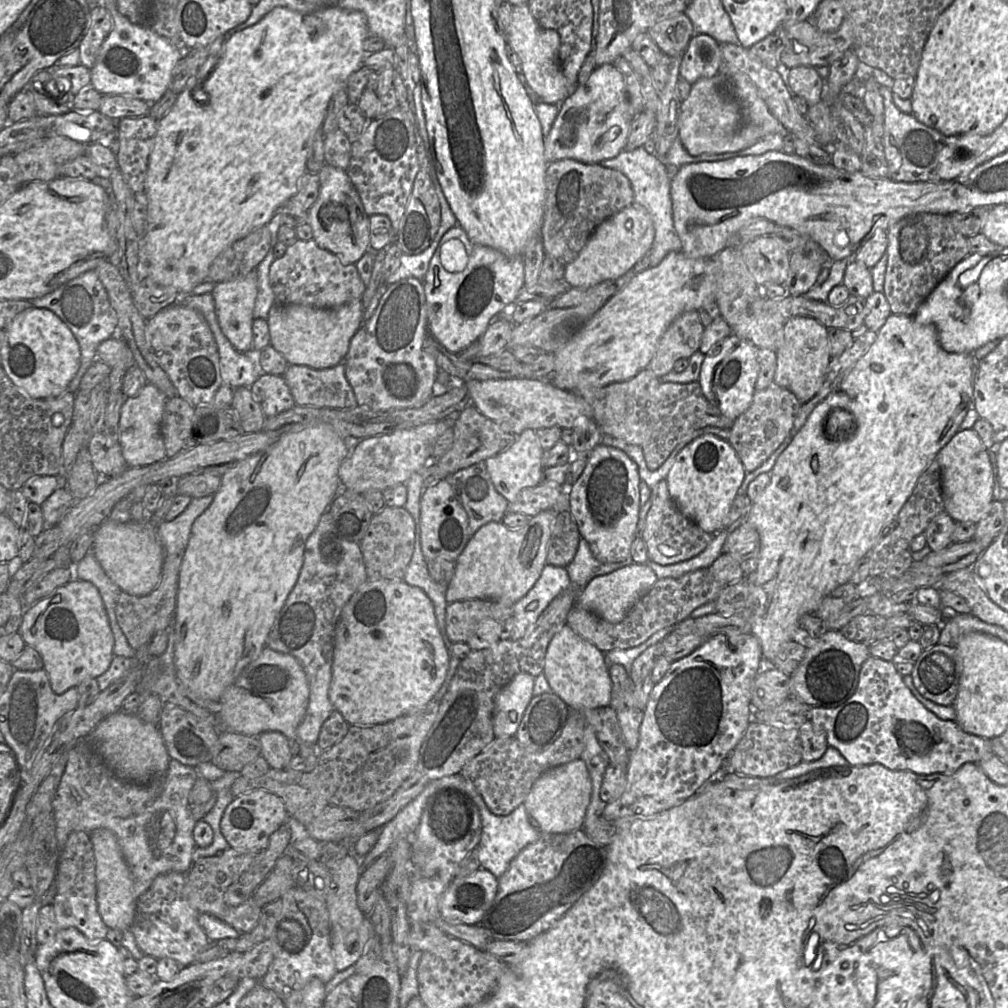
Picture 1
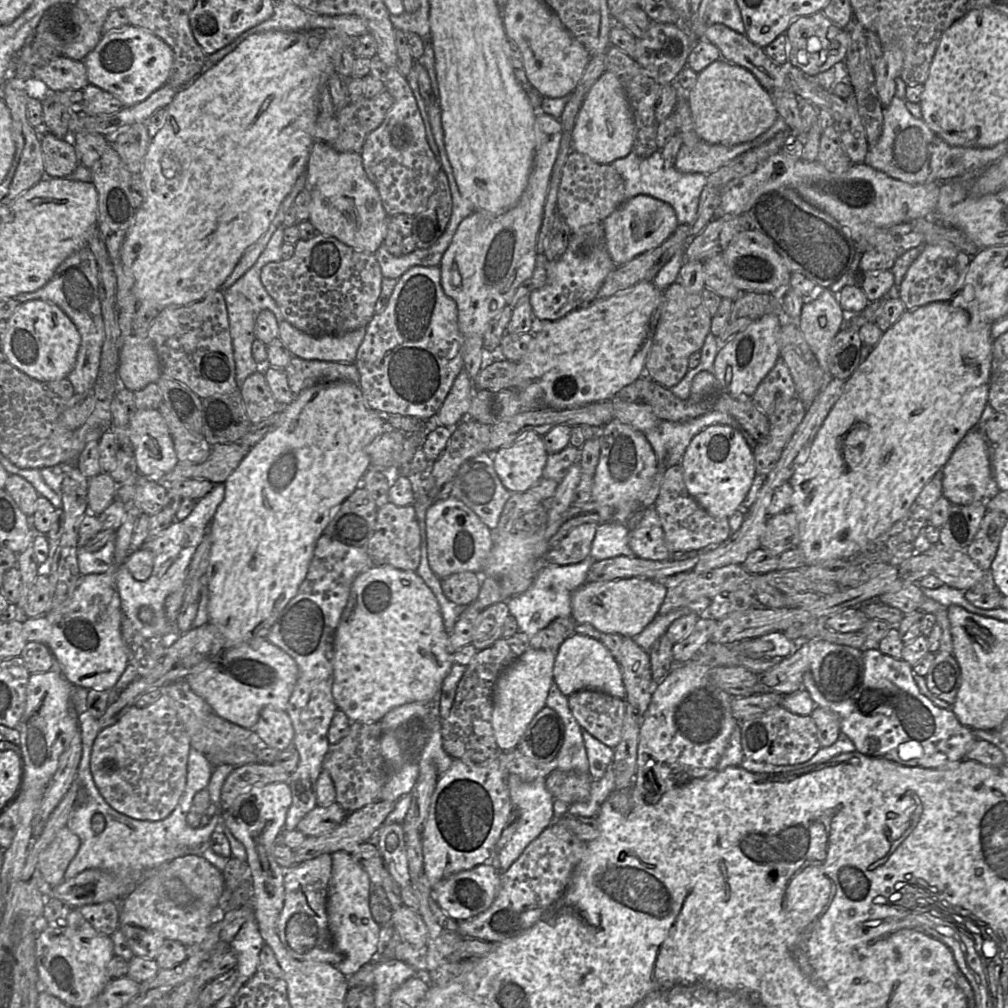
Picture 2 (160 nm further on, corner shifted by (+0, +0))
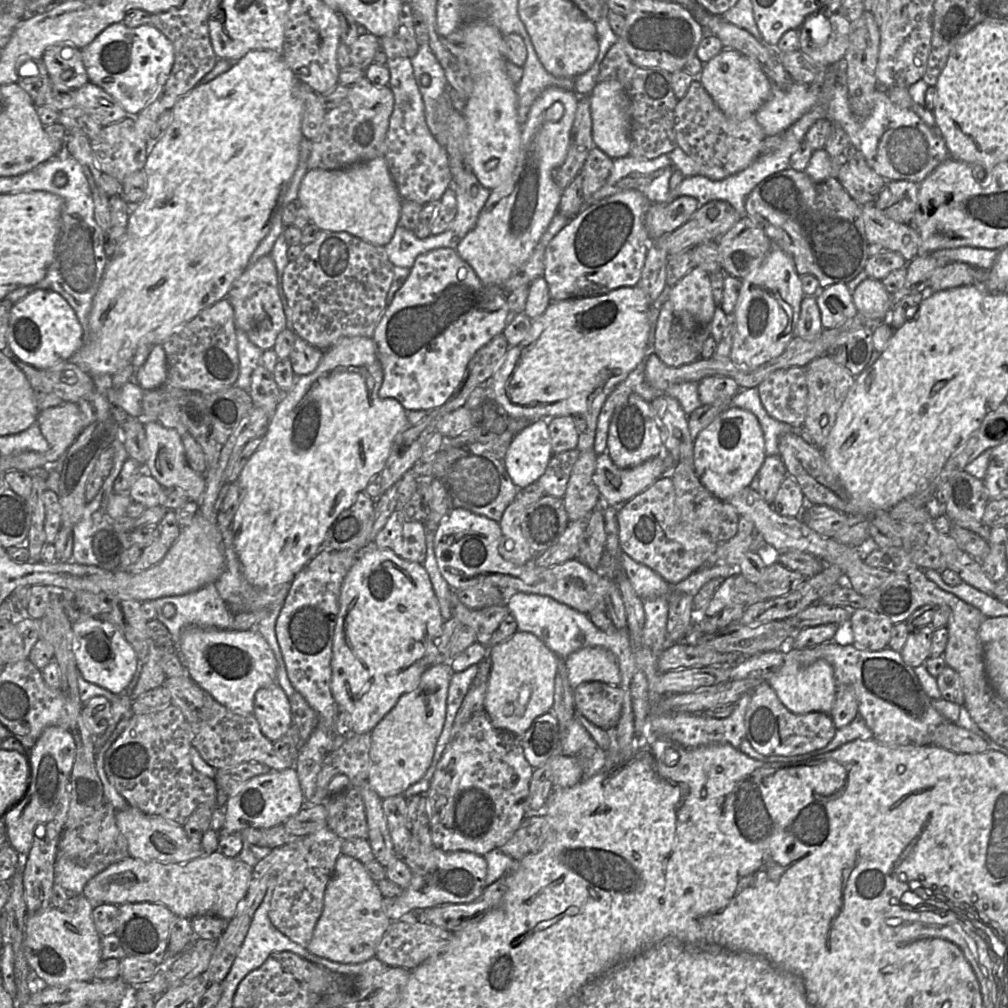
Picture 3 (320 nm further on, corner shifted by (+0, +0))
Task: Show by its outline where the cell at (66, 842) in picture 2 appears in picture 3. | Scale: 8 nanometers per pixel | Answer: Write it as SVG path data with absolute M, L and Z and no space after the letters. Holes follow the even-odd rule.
M71 894L70 898L76 898L77 906L73 913L65 913L60 909L49 906L44 911L28 916L25 920L24 937L22 947L25 958L32 972L48 987L68 985L72 982L88 982L94 979L94 973L101 960L101 936L92 920L91 904L83 895Z

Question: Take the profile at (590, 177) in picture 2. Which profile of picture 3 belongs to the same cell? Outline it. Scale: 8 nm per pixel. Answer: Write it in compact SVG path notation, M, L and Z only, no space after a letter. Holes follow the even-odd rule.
M593 148L579 172L583 178L583 199L586 203L606 182L613 166L613 159L602 150Z

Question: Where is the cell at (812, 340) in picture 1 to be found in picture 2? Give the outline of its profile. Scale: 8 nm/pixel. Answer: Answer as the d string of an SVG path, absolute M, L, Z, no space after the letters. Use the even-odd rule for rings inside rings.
M829 288L818 291L817 298L802 308L798 327L824 372L829 372L829 350L837 333L846 325L847 318L848 314Z

